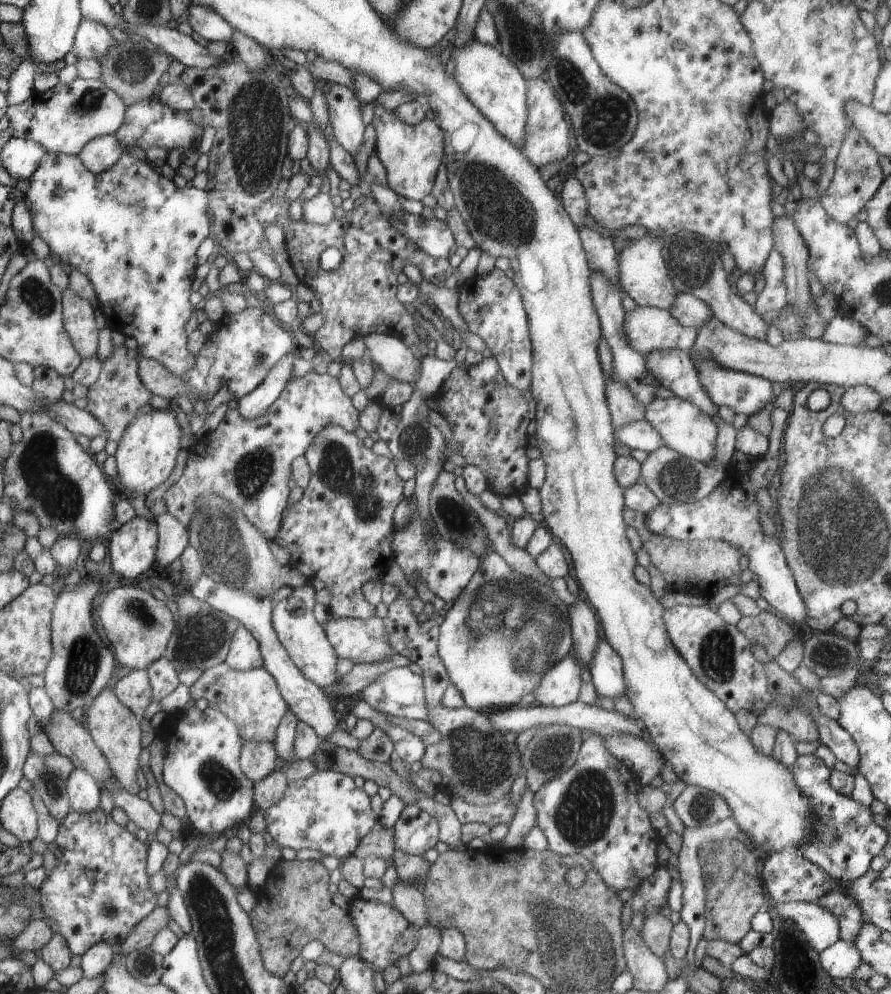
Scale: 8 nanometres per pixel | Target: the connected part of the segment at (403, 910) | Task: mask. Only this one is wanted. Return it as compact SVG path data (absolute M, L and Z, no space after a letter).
M397 879L392 886L392 896L393 908L396 908L410 925L428 925L424 894L414 884Z

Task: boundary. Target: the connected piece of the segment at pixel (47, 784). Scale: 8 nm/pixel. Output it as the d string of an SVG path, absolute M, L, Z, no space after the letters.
M30 750L30 758L26 760L23 776L33 783L42 797L48 813L58 822L70 812L66 782L46 769L47 758Z

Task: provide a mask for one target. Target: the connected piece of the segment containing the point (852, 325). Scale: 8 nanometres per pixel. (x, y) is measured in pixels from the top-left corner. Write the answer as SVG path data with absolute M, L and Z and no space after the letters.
M839 312L826 326L821 340L841 346L861 345L867 335L870 334L856 320Z

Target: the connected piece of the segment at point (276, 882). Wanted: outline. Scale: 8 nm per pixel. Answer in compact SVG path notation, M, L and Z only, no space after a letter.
M281 858L271 869L270 875L263 885L252 890L258 902L250 912L249 918L252 920L253 930L256 932L260 944L262 962L265 970L268 970L270 974L283 978L290 970L292 960L300 957L300 952L305 944L314 940L321 943L326 951L345 958L357 956L360 952L360 938L356 928L352 925L349 912L336 906L328 891L329 874L330 872L320 860L286 861Z

